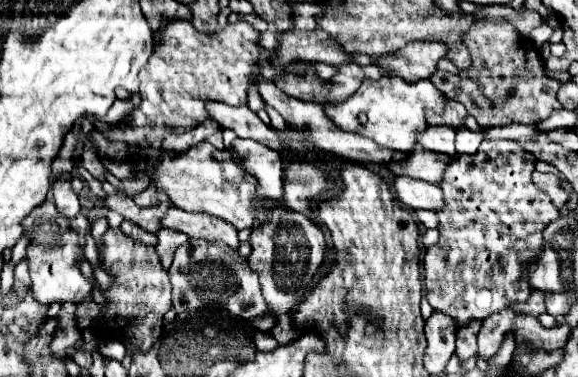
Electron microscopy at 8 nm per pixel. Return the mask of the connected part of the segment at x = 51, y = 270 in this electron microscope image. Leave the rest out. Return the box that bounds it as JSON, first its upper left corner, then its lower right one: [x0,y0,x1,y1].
[25,215,93,305]

